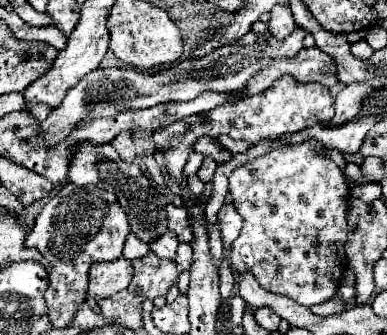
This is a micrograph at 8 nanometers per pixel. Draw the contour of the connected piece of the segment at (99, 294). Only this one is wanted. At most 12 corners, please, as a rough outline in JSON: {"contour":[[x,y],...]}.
{"contour":[[124,257],[92,263],[88,295],[110,297],[128,287],[132,263]]}

